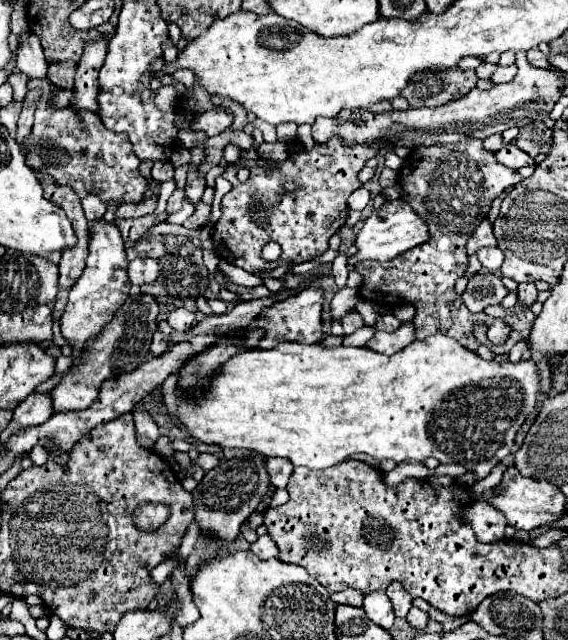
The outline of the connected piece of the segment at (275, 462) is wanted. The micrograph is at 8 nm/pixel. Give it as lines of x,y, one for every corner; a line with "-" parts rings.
271,457
267,463
267,473
269,473
269,481
275,487
287,487
287,481
291,477
293,465
291,461
283,459
283,457

